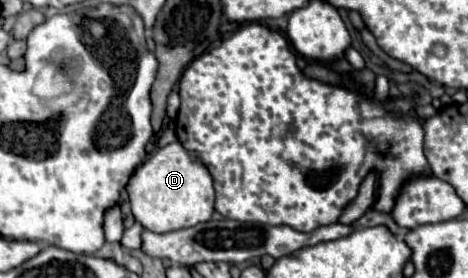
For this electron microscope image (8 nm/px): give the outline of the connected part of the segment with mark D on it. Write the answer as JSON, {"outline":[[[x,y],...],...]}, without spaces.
{"outline":[[[179,141],[149,155],[149,159],[145,159],[145,163],[129,179],[127,191],[135,221],[153,233],[195,227],[197,223],[209,221],[213,215],[213,179],[207,167]]]}

